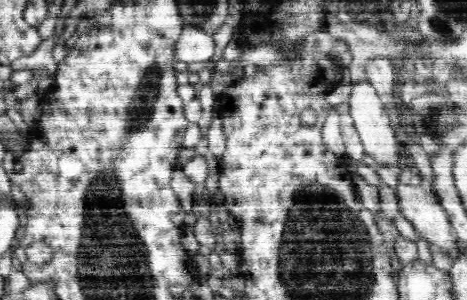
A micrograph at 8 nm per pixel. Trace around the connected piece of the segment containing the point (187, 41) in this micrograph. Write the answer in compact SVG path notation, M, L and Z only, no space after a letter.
M183 26L182 34L176 43L176 58L186 64L206 62L214 56L212 35L197 26Z

